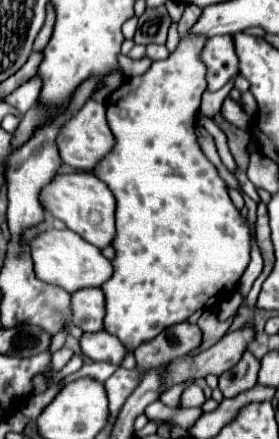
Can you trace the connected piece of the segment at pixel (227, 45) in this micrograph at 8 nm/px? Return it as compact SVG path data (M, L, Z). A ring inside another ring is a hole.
M231 36L209 38L201 50L201 60L207 68L205 80L207 90L215 92L227 84L227 80L237 74L237 54L233 50Z

